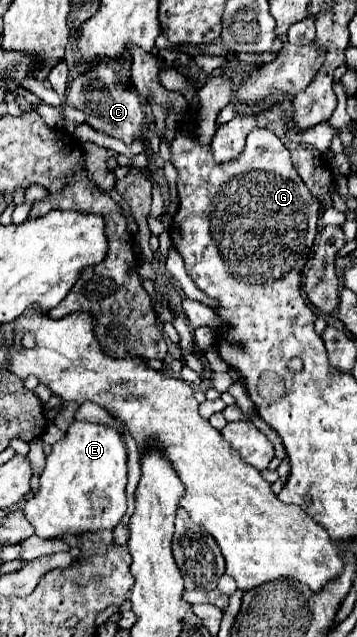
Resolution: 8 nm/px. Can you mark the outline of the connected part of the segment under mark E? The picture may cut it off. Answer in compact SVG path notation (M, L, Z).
M74 419L64 439L52 445L40 475L38 493L26 501L24 515L38 537L114 529L126 513L126 447L122 435L108 425Z

